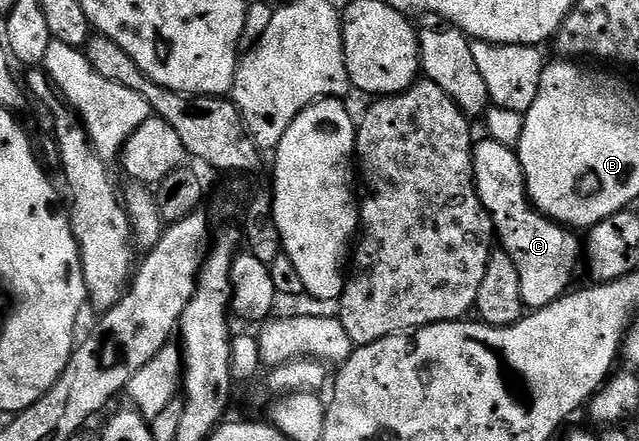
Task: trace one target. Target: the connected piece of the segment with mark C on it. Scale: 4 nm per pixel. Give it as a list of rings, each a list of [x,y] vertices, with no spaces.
[[[490,137],[477,142],[472,148],[472,171],[476,175],[476,192],[482,205],[490,213],[495,238],[499,246],[514,261],[518,269],[518,281],[522,285],[522,301],[525,308],[541,311],[546,305],[558,301],[573,290],[576,270],[582,267],[582,243],[576,240],[577,232],[565,229],[560,224],[540,214],[528,198],[528,187],[524,184],[524,170],[519,154],[513,148],[502,145]]]

